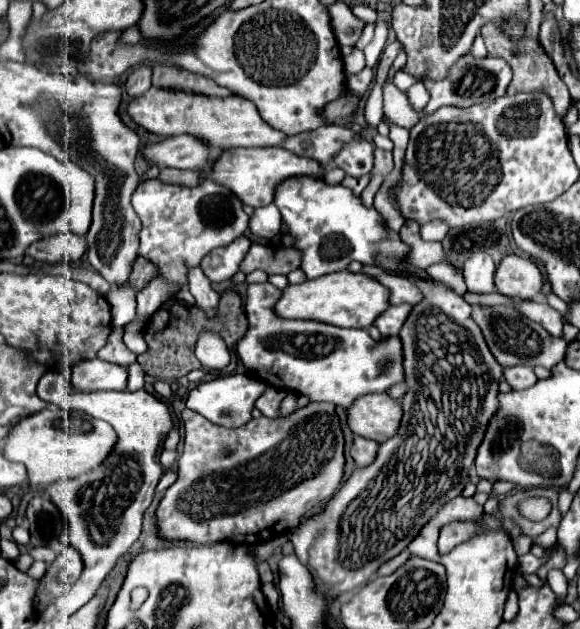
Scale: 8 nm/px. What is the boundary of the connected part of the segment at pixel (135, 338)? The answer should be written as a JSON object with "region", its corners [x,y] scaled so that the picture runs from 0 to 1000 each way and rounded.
{"region":[[[219,518],[219,528],[216,528],[216,550],[233,560],[233,563],[247,563],[253,560],[253,544],[247,541],[247,528],[243,521],[233,521],[233,518]]]}

